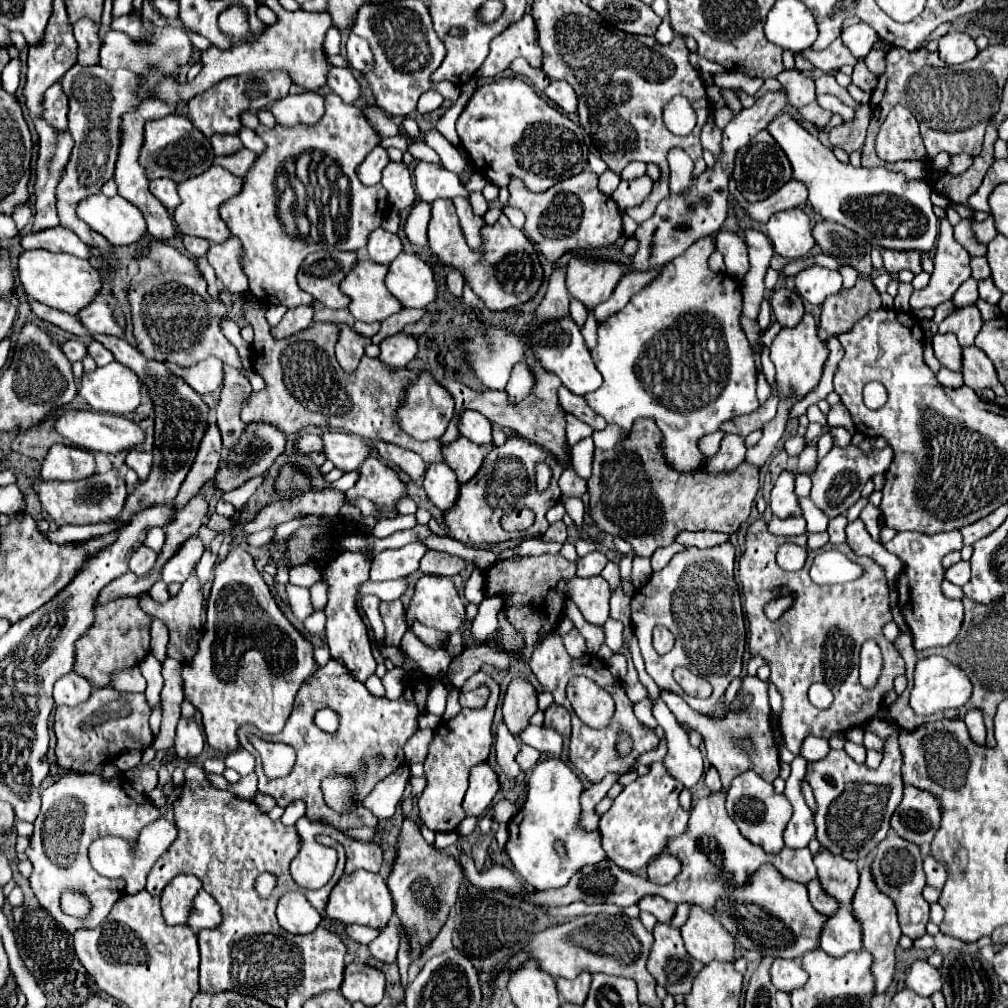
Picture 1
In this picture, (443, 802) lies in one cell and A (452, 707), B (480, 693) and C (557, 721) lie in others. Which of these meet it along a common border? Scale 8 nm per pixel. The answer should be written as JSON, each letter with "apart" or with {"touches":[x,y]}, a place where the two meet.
{"A":{"touches":[453,716]},"B":{"touches":[474,689]},"C":"apart"}

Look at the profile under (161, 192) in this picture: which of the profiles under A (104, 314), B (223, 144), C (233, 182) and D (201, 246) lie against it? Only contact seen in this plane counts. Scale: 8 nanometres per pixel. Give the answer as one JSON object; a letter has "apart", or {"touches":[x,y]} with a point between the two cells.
{"A":"apart","B":"apart","C":{"touches":[179,197]},"D":"apart"}

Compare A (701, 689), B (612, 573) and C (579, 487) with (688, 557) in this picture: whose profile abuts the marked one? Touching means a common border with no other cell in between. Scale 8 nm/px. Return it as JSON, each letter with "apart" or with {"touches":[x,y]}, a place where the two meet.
{"A":{"touches":[697,675]},"B":"apart","C":"apart"}

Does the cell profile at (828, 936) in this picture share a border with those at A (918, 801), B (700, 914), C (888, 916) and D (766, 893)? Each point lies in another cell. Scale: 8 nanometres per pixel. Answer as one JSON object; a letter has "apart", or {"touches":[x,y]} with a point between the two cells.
{"A":"apart","B":"apart","C":{"touches":[860,922]},"D":{"touches":[821,932]}}

